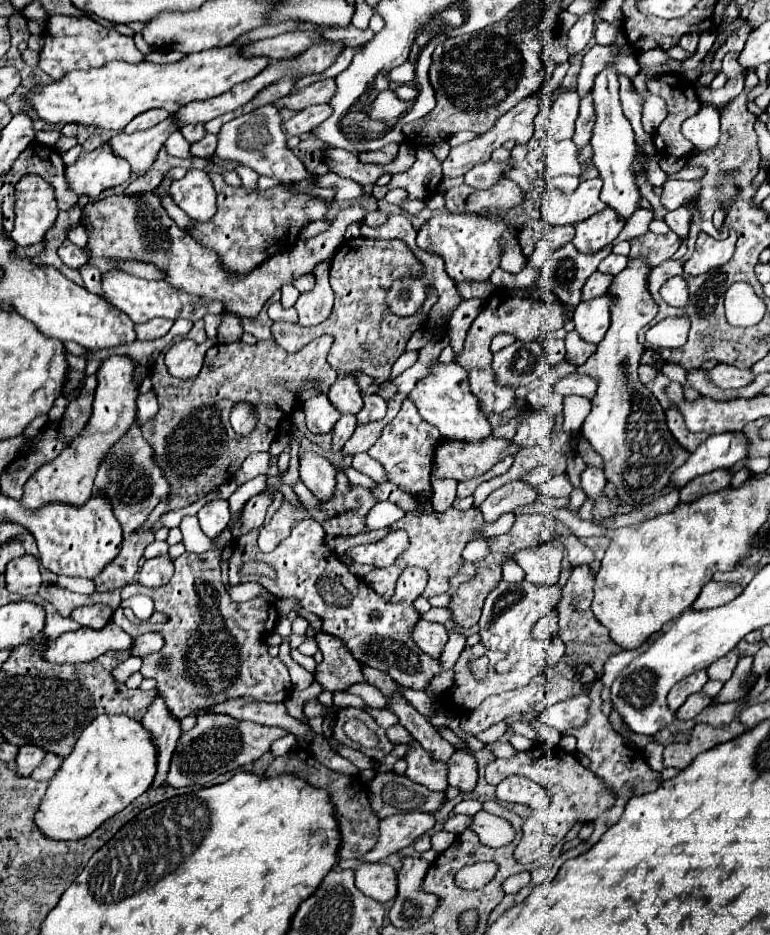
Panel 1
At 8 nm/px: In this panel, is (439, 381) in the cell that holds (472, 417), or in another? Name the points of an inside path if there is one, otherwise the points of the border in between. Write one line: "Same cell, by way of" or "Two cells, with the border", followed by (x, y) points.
Same cell, by way of (458, 416), (435, 401)

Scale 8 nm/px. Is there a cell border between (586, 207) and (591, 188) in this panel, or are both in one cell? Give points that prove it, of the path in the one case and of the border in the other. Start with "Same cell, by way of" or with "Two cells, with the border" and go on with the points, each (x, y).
Same cell, by way of (589, 198)

